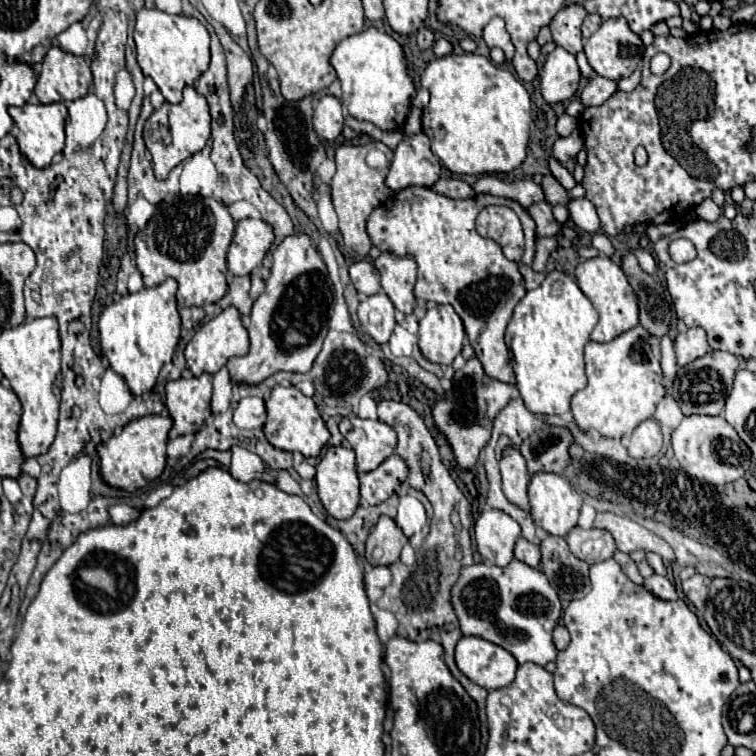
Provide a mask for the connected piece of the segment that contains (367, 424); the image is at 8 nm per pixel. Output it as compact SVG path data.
M347 416L341 420L339 430L357 454L359 472L375 470L387 456L393 454L397 444L395 430L383 420L363 420L359 416Z

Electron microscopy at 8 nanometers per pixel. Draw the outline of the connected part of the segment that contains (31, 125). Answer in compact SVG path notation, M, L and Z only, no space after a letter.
M63 102L53 104L25 104L21 108L11 106L9 114L19 128L17 144L21 148L21 154L35 166L45 168L51 164L53 156L63 150L65 146L65 118L67 118L67 106Z

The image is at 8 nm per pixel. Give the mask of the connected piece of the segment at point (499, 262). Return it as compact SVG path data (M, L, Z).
M411 186L395 192L371 214L367 222L367 232L375 246L381 250L391 250L399 256L411 254L415 258L419 266L415 284L417 300L451 304L461 316L465 332L471 340L477 332L481 332L491 312L503 306L515 290L525 290L517 264L503 256L497 242L481 238L475 230L477 214L489 204L507 204L521 218L525 232L525 254L521 262L531 266L535 258L535 222L515 200L489 194L479 194L469 200L453 200L435 194L431 188Z

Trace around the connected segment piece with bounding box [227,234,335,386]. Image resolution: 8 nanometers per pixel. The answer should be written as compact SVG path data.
M287 236L273 252L273 260L265 292L255 300L247 328L251 350L247 356L235 356L227 362L229 376L237 384L257 386L279 370L309 372L329 330L329 308L335 300L335 288L309 236Z

